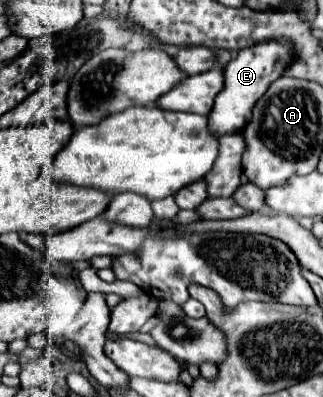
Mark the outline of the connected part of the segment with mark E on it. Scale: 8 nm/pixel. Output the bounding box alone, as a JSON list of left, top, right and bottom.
[208,39,292,137]

